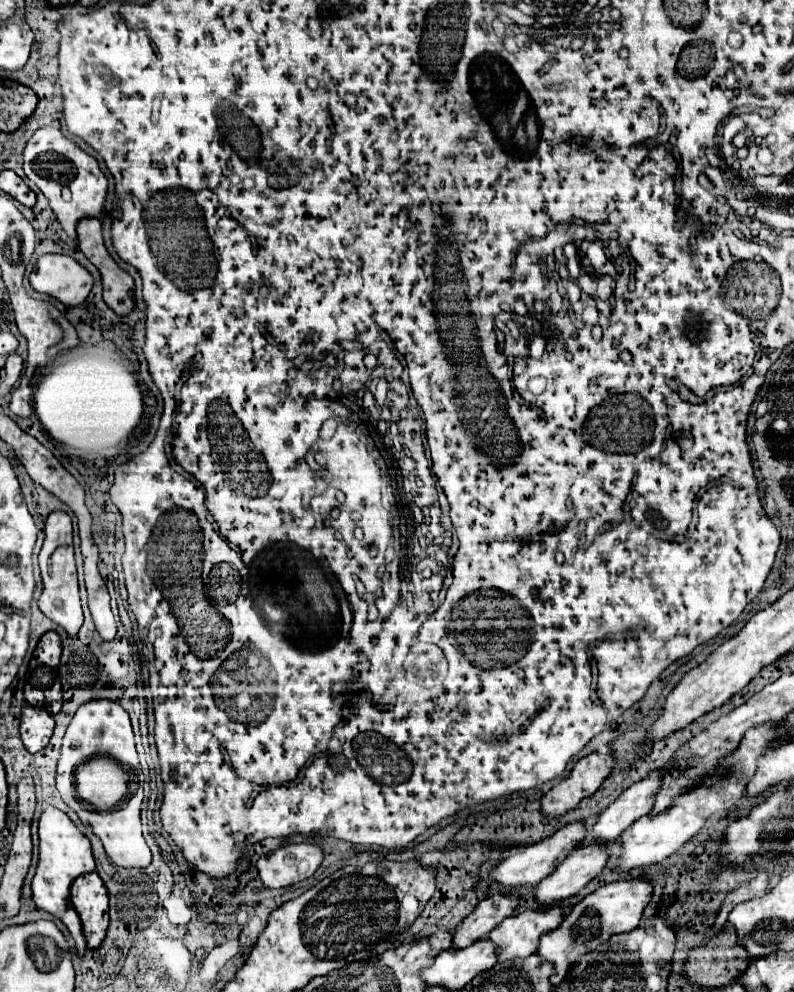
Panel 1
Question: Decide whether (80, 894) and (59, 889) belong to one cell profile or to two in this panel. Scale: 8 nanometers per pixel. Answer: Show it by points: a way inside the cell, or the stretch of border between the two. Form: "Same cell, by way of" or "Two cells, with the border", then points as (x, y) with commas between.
Two cells, with the border (88, 948), (81, 918), (77, 911), (75, 911), (70, 898), (70, 890), (73, 881), (77, 877), (96, 871)

